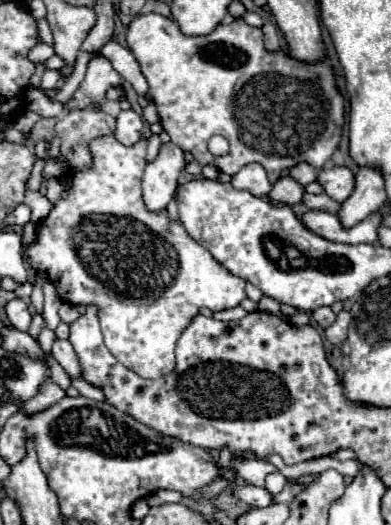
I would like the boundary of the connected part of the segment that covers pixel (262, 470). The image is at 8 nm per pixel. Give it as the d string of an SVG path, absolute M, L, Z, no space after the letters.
M232 460L234 470L252 486L265 488L265 478L270 472L276 472L278 468L268 464L268 462L260 462L260 460Z

